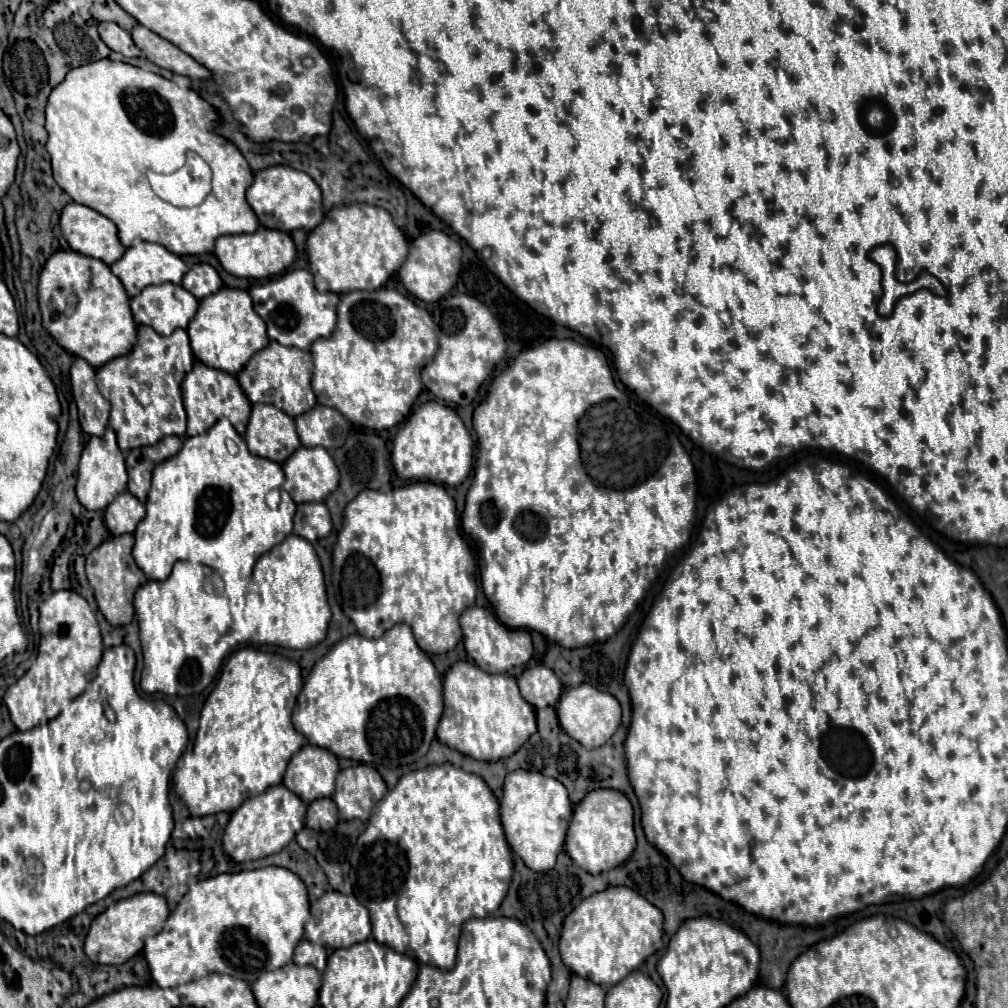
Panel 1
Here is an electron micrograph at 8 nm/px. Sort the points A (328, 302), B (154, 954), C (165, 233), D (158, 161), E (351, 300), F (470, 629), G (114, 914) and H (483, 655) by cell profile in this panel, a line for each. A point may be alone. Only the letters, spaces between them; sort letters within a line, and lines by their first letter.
A
B
C D
E
F H
G

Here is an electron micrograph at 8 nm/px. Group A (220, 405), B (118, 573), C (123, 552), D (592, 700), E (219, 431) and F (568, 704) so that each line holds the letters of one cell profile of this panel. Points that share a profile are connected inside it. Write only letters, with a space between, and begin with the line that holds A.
A
B C
D F
E

